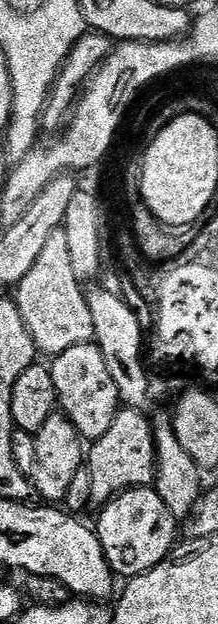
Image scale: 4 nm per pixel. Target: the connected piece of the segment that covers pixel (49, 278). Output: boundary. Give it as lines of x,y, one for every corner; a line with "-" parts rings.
59,230
48,238
40,258
32,265
32,270
24,274
16,289
16,303
28,334
32,334
34,347
47,358
64,354
72,346
88,344
94,340
92,310
88,310
83,281
78,279
76,270
72,270
72,257
68,247
68,234

